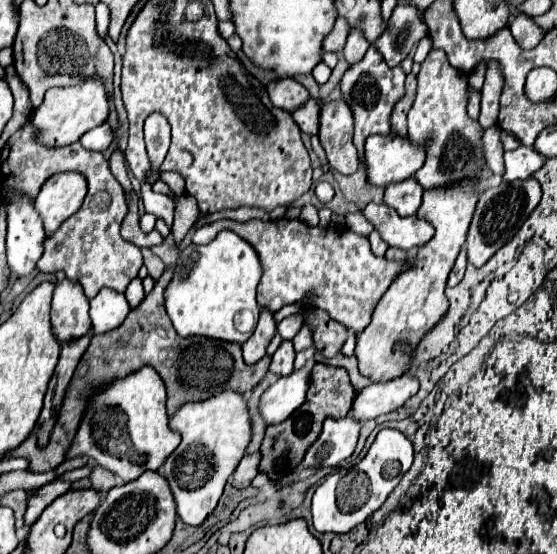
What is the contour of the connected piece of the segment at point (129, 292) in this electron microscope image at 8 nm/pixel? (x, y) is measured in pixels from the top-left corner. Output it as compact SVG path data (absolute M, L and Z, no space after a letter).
M134 279L128 289L126 289L126 299L130 303L130 309L136 309L136 305L140 305L140 301L144 299L144 289L142 289L142 281L140 279Z

